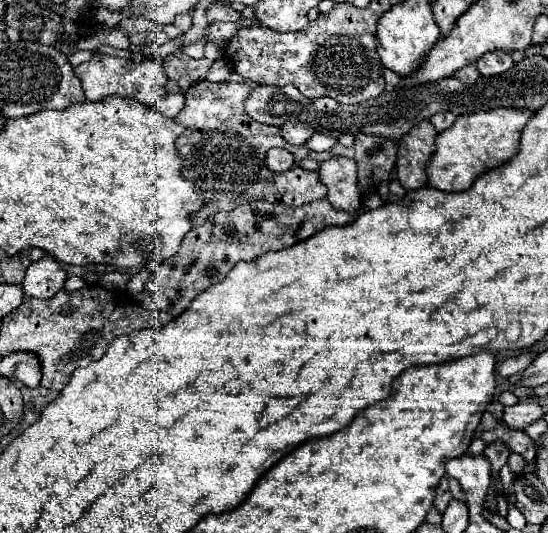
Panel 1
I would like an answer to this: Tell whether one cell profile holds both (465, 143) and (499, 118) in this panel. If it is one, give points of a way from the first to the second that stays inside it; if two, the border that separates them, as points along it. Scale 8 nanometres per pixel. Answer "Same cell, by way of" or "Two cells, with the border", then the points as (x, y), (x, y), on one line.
Same cell, by way of (475, 126)

